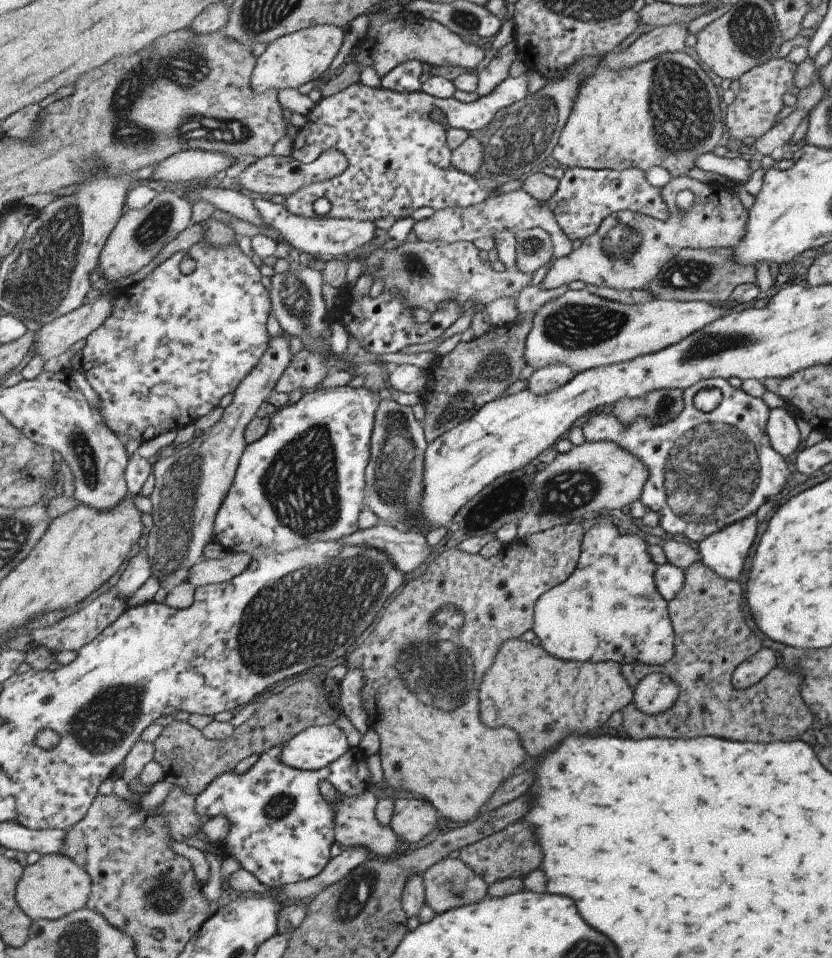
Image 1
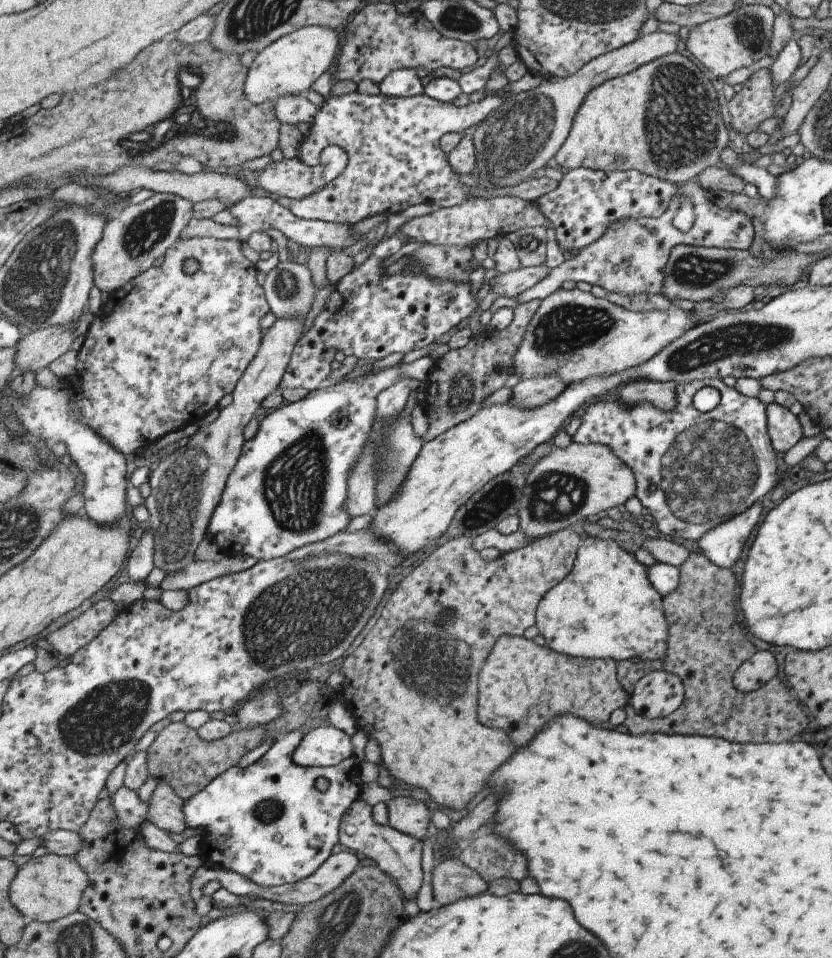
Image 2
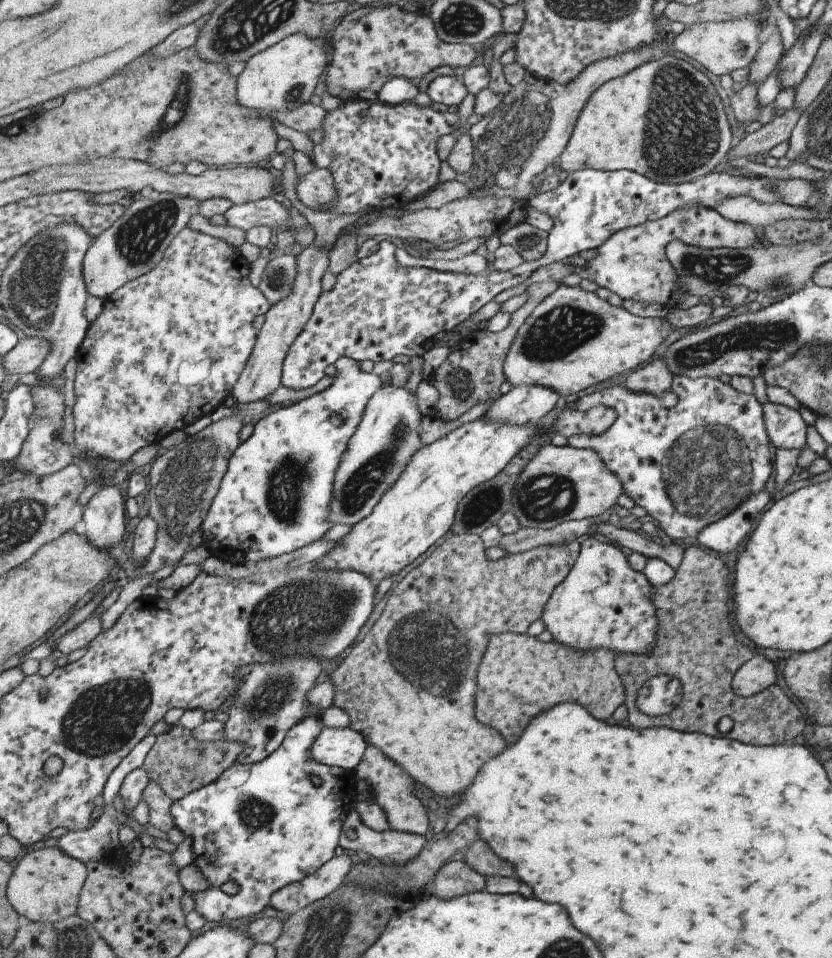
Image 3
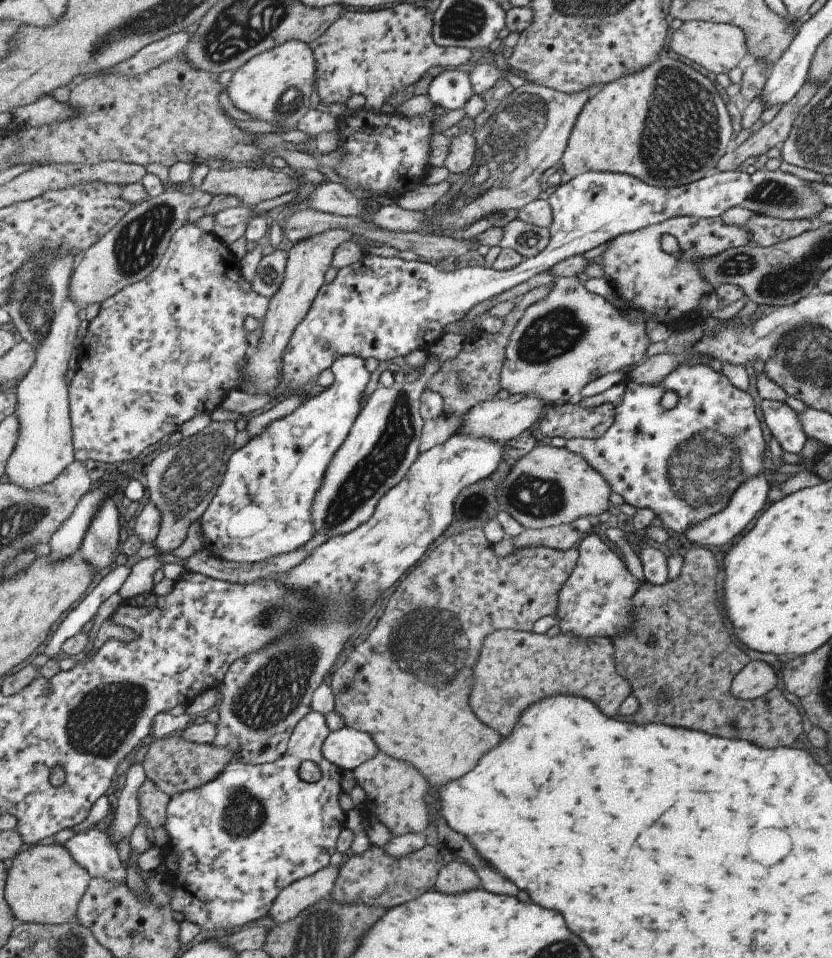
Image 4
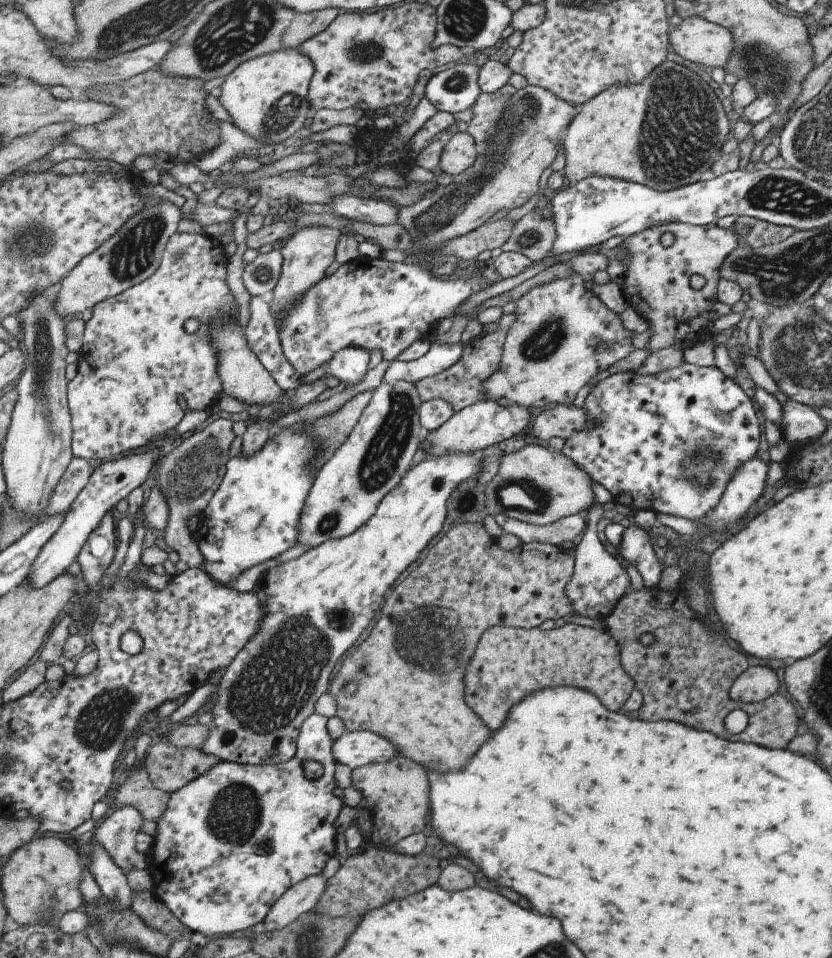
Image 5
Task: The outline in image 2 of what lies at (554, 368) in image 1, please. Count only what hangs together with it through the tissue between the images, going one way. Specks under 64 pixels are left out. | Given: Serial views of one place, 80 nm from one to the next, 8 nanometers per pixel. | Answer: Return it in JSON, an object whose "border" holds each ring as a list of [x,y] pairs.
{"border":[[[557,375],[536,376],[515,384],[508,402],[518,409],[529,411],[552,401],[566,386]]]}

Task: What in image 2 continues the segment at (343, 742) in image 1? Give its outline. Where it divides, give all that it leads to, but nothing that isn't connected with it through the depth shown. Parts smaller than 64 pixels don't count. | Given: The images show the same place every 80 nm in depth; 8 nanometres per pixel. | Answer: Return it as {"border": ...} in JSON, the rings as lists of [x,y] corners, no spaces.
{"border":[[[329,724],[304,734],[294,754],[298,765],[332,767],[354,757],[351,735]]]}

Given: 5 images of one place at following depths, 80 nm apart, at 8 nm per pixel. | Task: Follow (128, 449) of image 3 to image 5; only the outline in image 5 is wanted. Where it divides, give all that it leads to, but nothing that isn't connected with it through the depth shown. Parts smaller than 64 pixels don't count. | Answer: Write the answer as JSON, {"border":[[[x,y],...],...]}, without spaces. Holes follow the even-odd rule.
{"border":[[[176,232],[172,239],[167,243],[162,258],[162,266],[153,277],[143,281],[141,284],[96,304],[92,308],[92,317],[86,322],[86,333],[84,336],[83,348],[79,351],[78,356],[78,375],[68,382],[68,400],[70,401],[70,411],[74,418],[74,438],[72,448],[75,457],[83,457],[85,460],[102,460],[111,461],[111,458],[119,459],[127,452],[135,453],[137,448],[147,446],[151,440],[167,434],[167,430],[177,428],[177,424],[185,416],[185,406],[193,409],[205,409],[208,406],[217,404],[217,394],[223,391],[222,380],[217,377],[217,354],[213,346],[209,344],[209,325],[219,317],[226,321],[234,323],[237,319],[237,302],[227,286],[227,263],[229,259],[226,255],[225,247],[219,242],[208,238],[203,233],[179,233]],[[269,297],[251,298],[249,311],[251,315],[245,326],[245,334],[251,348],[282,389],[298,389],[305,382],[305,375],[302,375],[289,362],[287,355],[283,354],[283,346],[277,334],[277,323],[271,318]],[[189,318],[197,318],[201,326],[192,333],[185,332],[185,322]]]}

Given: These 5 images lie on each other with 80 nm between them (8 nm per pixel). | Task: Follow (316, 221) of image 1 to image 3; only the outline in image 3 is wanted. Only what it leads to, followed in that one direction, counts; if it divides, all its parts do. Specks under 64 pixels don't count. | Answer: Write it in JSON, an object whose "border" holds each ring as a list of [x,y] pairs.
{"border":[[[269,197],[268,199],[235,205],[225,214],[225,220],[229,224],[233,224],[235,228],[240,228],[245,232],[254,226],[268,226],[276,230],[279,224],[282,225],[283,222],[286,222],[286,229],[292,232],[292,224],[289,220],[289,214],[285,212],[284,204]]]}

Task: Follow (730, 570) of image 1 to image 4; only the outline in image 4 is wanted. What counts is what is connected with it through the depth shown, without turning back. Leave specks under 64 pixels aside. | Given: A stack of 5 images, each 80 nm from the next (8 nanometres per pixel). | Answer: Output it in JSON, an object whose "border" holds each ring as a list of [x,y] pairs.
{"border":[[[755,475],[744,480],[735,491],[730,494],[727,504],[720,508],[716,513],[709,515],[706,519],[700,520],[697,524],[692,524],[682,534],[691,542],[707,546],[721,546],[733,542],[741,530],[745,530],[745,526],[759,514],[761,508],[765,508],[767,504],[767,490],[769,490],[769,482],[763,475]]]}

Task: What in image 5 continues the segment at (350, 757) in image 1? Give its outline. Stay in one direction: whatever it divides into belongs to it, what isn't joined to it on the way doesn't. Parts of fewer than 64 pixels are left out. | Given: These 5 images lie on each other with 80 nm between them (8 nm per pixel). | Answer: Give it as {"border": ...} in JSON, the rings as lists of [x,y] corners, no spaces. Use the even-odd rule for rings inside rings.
{"border":[[[315,713],[303,724],[302,734],[300,735],[300,740],[298,741],[298,754],[295,755],[291,760],[288,760],[285,764],[262,764],[252,766],[241,766],[241,764],[237,764],[237,762],[220,762],[215,765],[215,768],[210,768],[206,773],[199,775],[198,779],[192,780],[190,783],[187,783],[185,786],[183,786],[183,788],[180,788],[178,791],[170,793],[170,801],[167,810],[164,812],[164,815],[161,816],[161,818],[157,822],[157,833],[154,838],[152,852],[150,852],[150,862],[152,863],[152,865],[149,867],[149,872],[153,877],[153,890],[157,898],[161,899],[167,905],[167,908],[181,922],[185,923],[192,931],[199,932],[207,936],[222,937],[223,935],[231,935],[237,934],[237,932],[243,932],[245,928],[251,928],[251,926],[255,926],[255,924],[259,924],[259,922],[265,922],[270,910],[275,906],[275,903],[277,903],[278,900],[286,894],[287,891],[290,891],[293,887],[298,887],[298,885],[300,883],[303,883],[307,878],[321,875],[323,870],[325,870],[325,866],[327,866],[327,862],[329,862],[331,858],[337,857],[337,854],[335,853],[335,850],[337,848],[337,844],[335,843],[335,824],[337,822],[338,816],[341,814],[342,809],[341,800],[339,800],[339,798],[335,798],[336,761],[333,755],[334,742],[331,740],[329,732],[327,732],[327,720],[329,720],[327,716],[322,716],[318,713]],[[309,761],[315,761],[317,763],[320,763],[324,768],[323,775],[317,780],[309,780],[307,776],[303,775],[303,763]]]}

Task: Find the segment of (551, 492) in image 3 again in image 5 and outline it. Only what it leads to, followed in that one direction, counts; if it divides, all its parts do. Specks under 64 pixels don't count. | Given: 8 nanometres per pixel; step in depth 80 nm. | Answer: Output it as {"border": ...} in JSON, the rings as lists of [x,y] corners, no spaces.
{"border":[[[527,444],[515,452],[501,454],[496,475],[485,484],[485,508],[492,517],[500,514],[527,524],[545,527],[554,520],[573,515],[580,510],[587,510],[591,505],[597,503],[591,492],[591,481],[586,472],[583,472],[572,460],[563,456],[560,451]]]}

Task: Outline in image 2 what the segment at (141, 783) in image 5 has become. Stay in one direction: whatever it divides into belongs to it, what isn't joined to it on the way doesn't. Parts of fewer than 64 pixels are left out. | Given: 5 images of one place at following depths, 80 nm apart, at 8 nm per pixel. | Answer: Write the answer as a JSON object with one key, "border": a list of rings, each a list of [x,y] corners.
{"border":[[[159,782],[149,801],[146,819],[165,833],[181,834],[188,828],[182,809],[184,804],[185,800],[172,786]]]}

